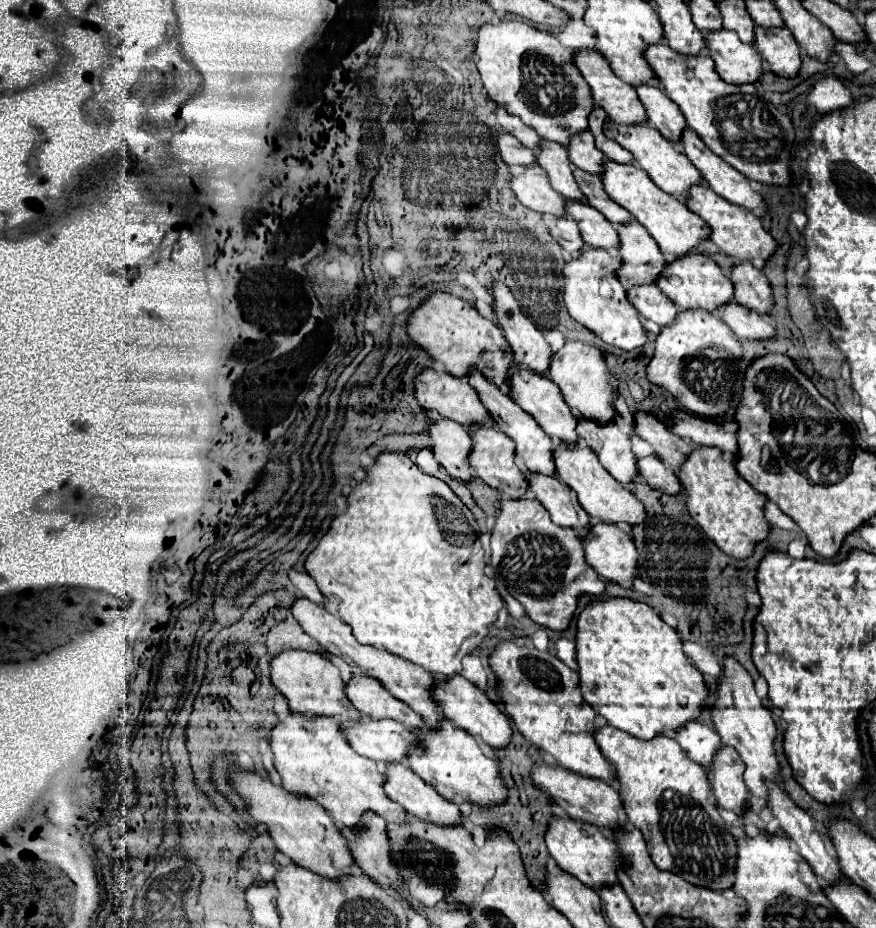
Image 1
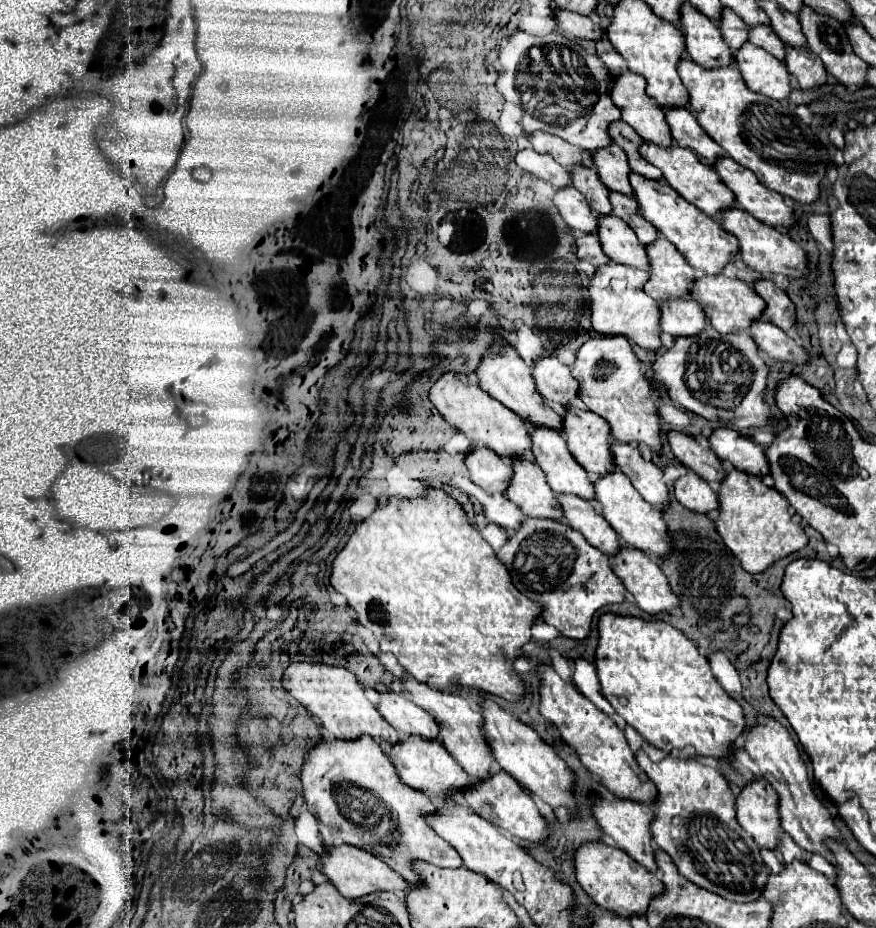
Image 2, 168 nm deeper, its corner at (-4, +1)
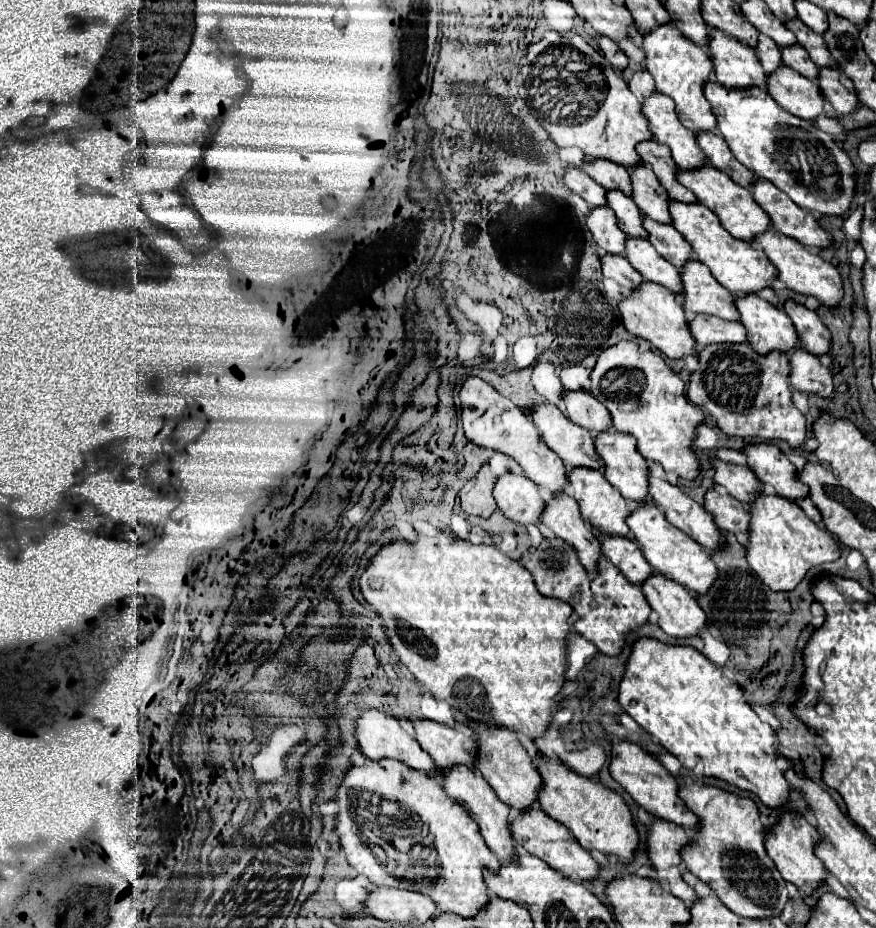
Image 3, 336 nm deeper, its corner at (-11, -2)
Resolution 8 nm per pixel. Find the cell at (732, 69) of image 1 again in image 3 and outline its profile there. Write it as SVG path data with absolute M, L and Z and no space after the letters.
M779 68L767 76L767 92L777 100L777 104L791 114L813 122L823 116L825 98L817 82L799 76L793 68Z

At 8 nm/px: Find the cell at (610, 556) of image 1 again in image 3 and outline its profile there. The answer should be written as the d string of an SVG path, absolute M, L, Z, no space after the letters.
M653 574L641 590L649 606L659 614L659 626L673 638L699 636L707 616L689 590L661 574Z

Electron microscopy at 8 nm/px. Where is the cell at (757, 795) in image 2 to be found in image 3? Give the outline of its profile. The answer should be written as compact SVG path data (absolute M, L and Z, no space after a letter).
M783 812L779 816L779 824L769 828L767 836L769 858L775 862L775 868L779 870L783 880L803 890L805 896L811 896L827 880L827 870L823 868L823 862L815 856L815 844L819 844L819 832L799 814Z

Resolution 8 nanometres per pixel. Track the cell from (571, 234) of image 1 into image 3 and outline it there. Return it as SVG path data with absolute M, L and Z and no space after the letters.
M605 254L605 256L601 256L601 264L603 264L603 276L613 278L627 292L631 292L631 290L639 288L639 284L643 284L643 276L629 264L629 260L625 256Z

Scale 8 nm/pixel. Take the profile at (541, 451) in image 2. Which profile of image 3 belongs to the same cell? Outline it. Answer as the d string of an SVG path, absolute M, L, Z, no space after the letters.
M573 468L569 472L569 484L571 484L571 494L581 506L581 516L597 528L605 536L623 536L623 538L633 538L629 528L627 528L627 512L631 512L631 506L627 506L625 498L615 492L615 488L605 480L601 470L589 470L589 468Z

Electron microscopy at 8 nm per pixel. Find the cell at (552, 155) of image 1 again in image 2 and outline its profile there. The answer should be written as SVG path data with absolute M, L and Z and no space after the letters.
M576 165L570 169L570 177L572 177L572 185L586 197L592 211L596 211L600 215L612 213L612 207L608 203L608 189L602 185L602 181L598 179L598 173L594 169Z

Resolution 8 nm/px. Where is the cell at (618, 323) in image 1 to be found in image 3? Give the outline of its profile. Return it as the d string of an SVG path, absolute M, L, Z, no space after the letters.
M647 280L631 296L627 296L619 302L619 310L621 310L623 326L637 338L651 342L663 356L683 358L687 354L693 354L693 356L699 354L695 340L689 332L689 320L685 318L683 306L679 304L679 300L675 298L675 294L671 290Z

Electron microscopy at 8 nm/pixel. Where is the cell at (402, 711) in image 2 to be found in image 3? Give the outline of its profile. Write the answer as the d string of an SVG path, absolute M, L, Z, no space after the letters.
M413 720L411 722L417 740L425 752L435 760L441 768L453 768L453 766L467 766L469 770L477 772L475 768L475 742L469 740L461 730L437 724L431 720Z

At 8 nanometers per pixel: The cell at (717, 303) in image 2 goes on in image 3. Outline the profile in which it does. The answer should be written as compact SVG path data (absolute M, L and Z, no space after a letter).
M757 294L737 298L735 306L741 314L741 322L747 328L747 340L759 354L767 352L793 352L801 346L799 334L791 318L759 298Z

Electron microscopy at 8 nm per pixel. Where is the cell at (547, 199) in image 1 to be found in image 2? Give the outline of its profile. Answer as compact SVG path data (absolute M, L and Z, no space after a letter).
M572 185L556 189L552 203L570 229L580 233L596 233L596 213L592 213L586 199Z

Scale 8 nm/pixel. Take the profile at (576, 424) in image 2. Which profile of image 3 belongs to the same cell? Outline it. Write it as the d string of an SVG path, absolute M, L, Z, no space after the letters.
M617 430L601 432L595 440L595 448L597 448L597 454L605 462L605 470L603 470L605 478L621 492L621 496L625 496L627 500L631 500L635 504L641 504L643 500L651 500L651 496L647 492L647 488L649 488L649 466L647 466L647 460L639 454L633 436L627 436L627 434L617 432Z

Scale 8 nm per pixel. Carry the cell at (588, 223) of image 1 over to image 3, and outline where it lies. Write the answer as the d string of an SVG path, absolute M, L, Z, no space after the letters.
M627 238L627 260L641 272L645 280L663 284L675 294L683 294L683 284L679 284L679 268L667 262L645 238Z

